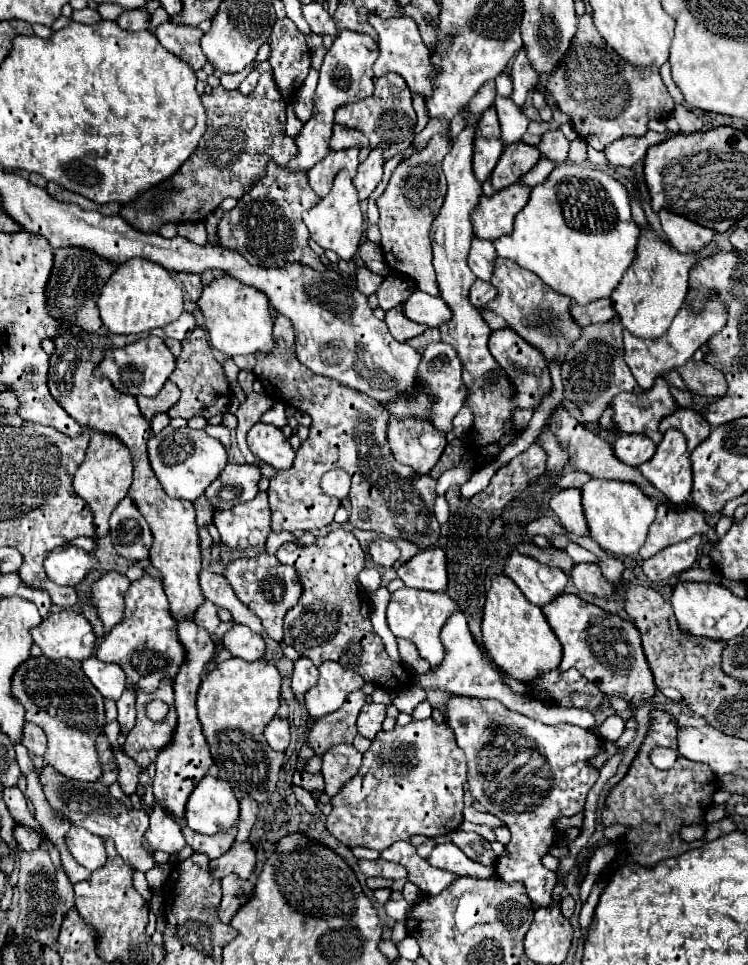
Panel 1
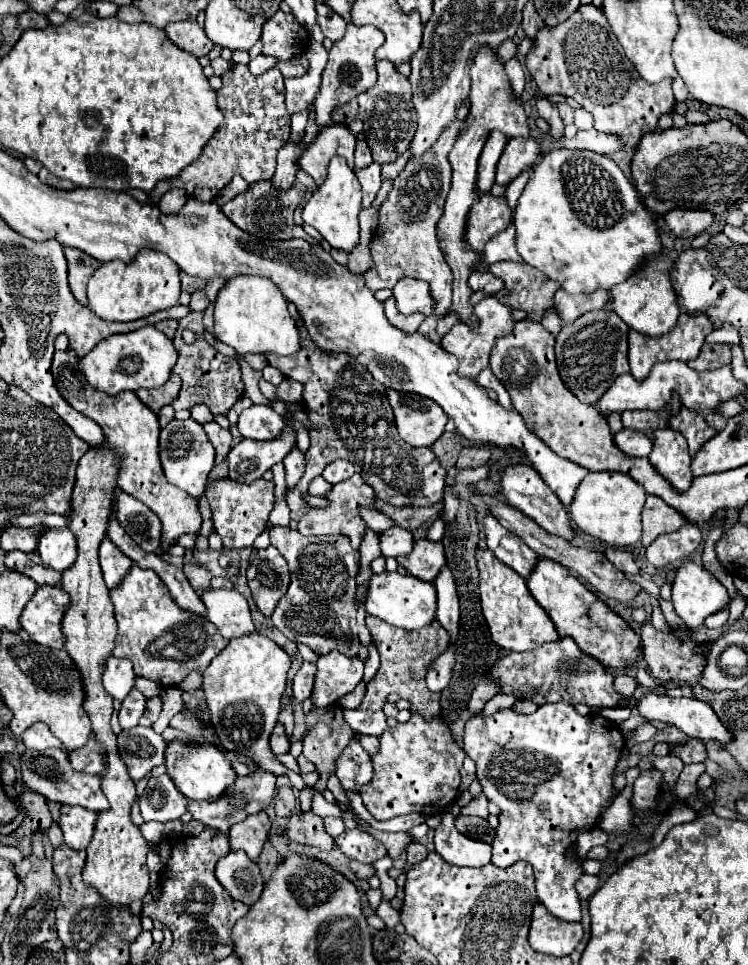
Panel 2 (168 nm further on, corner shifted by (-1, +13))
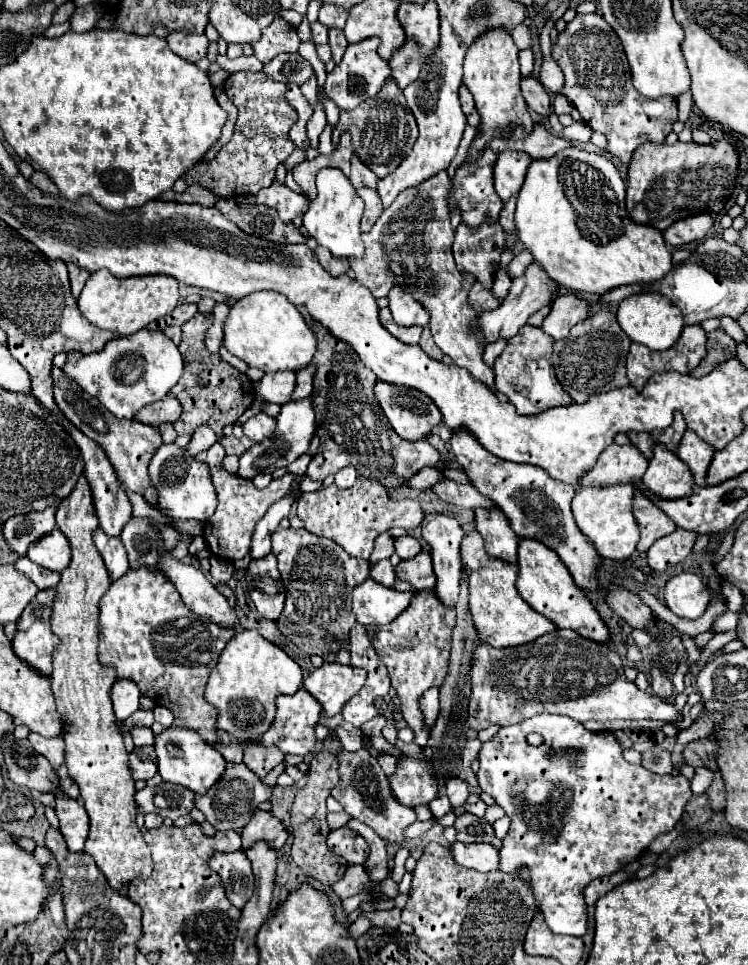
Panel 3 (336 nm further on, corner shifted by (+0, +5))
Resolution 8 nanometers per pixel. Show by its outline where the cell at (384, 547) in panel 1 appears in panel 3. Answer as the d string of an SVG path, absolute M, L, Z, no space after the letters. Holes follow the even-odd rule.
M405 535L405 537L395 539L395 553L397 553L401 559L411 559L411 557L415 557L419 551L421 551L421 545L419 545L419 541L417 541L415 537Z

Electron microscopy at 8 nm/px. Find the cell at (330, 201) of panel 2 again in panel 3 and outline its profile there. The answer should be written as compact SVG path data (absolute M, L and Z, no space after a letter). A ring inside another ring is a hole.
M325 167L317 173L317 197L311 201L309 211L303 215L303 225L307 233L323 247L327 247L335 257L361 257L363 255L363 241L359 221L363 215L363 199L351 187L351 181L333 167Z

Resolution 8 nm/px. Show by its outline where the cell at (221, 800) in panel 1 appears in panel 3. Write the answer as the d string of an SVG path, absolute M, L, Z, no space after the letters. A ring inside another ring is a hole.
M165 729L161 735L155 737L155 751L157 751L157 765L159 775L167 783L179 783L187 789L191 789L195 795L205 795L215 781L219 781L219 775L223 775L227 763L223 755L209 743L205 743L195 731L189 729Z

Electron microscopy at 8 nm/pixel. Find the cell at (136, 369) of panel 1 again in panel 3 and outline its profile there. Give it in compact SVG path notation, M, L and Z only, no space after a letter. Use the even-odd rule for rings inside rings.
M143 329L143 331L137 331L135 335L109 341L103 347L103 351L99 351L99 353L89 353L89 355L67 353L67 363L65 363L63 371L77 385L81 385L83 391L87 391L91 397L99 399L117 419L133 419L141 407L161 401L171 391L171 387L179 381L179 377L183 373L183 357L181 357L177 345L169 337L165 337L161 331Z

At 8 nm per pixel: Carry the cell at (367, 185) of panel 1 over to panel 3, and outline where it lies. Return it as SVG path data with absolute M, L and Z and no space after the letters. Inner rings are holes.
M369 187L357 189L357 193L365 201L365 211L363 211L363 219L361 219L361 231L369 231L373 227L373 223L379 219L379 215L383 213L381 199L379 199L377 191L369 189Z

